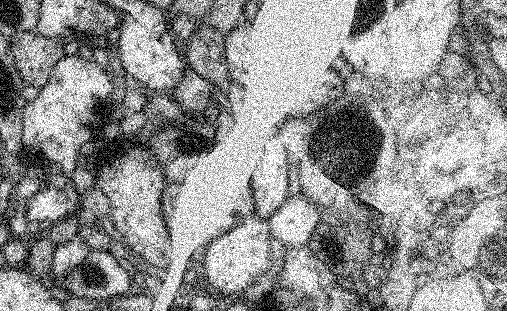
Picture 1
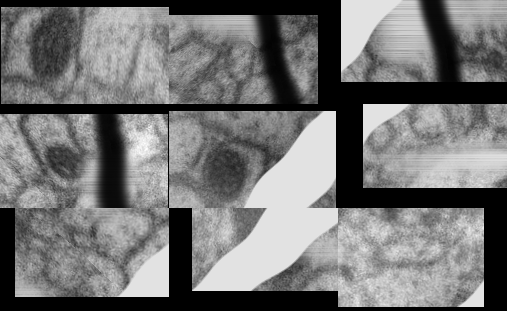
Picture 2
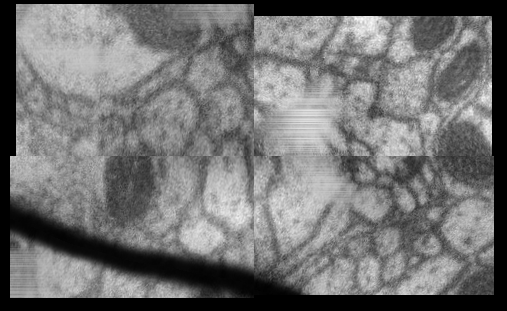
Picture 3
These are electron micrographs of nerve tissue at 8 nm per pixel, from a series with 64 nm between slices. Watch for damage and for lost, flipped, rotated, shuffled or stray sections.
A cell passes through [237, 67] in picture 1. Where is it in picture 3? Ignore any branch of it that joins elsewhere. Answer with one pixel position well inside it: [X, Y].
[167, 118]

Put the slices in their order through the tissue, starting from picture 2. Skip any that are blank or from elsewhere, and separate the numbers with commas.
2, 3, 1

